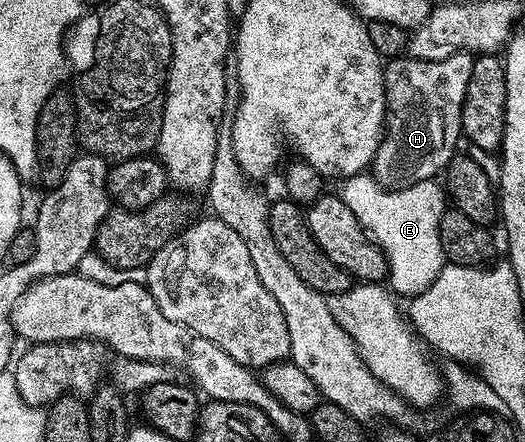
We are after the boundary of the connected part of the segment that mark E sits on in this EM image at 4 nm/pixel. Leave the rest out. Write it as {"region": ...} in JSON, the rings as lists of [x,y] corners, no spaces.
{"region":[[[363,172],[347,178],[343,185],[342,196],[346,207],[350,207],[350,211],[354,211],[360,226],[368,232],[369,238],[383,249],[384,256],[388,259],[386,281],[391,292],[396,295],[401,293],[404,299],[411,299],[417,297],[422,291],[426,291],[426,287],[430,287],[430,283],[434,283],[434,279],[438,279],[438,275],[446,264],[440,238],[440,220],[444,217],[446,208],[446,193],[441,182],[433,179],[414,183],[405,189],[390,190],[381,188],[367,172]]]}

